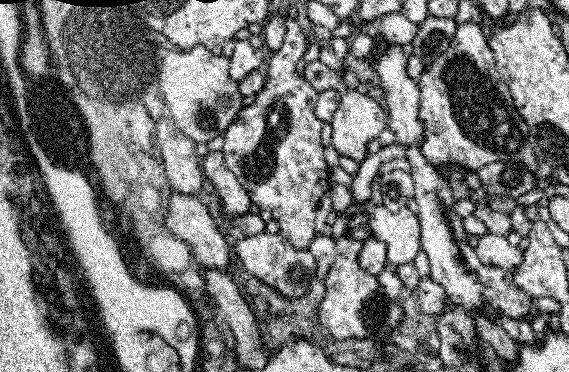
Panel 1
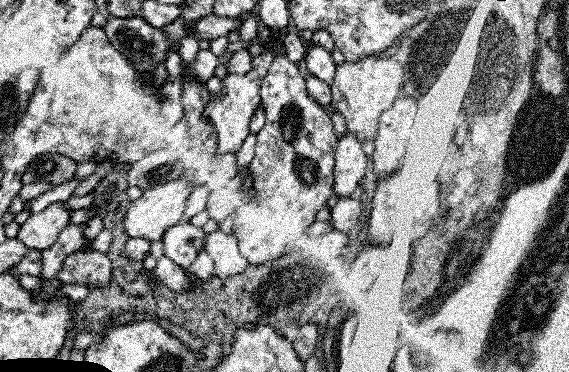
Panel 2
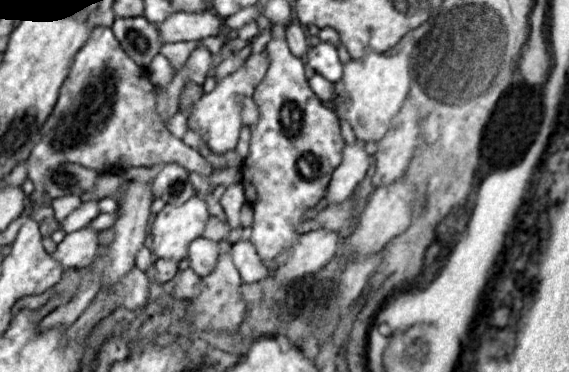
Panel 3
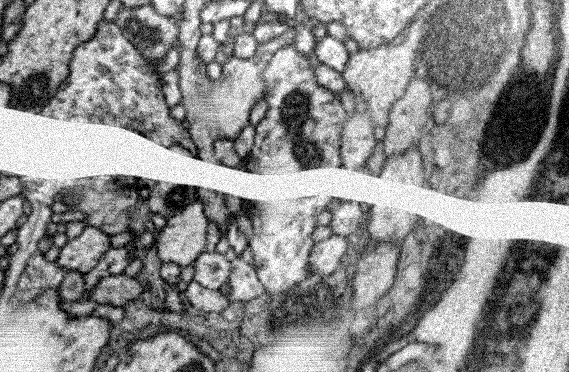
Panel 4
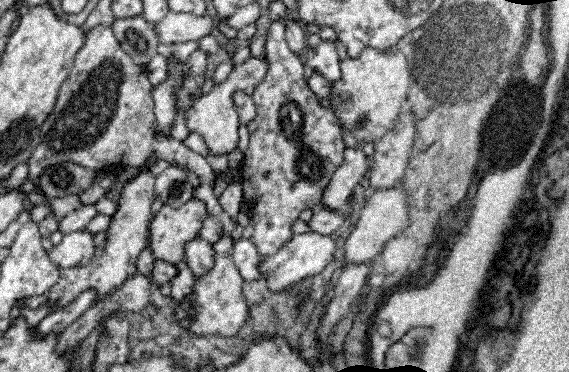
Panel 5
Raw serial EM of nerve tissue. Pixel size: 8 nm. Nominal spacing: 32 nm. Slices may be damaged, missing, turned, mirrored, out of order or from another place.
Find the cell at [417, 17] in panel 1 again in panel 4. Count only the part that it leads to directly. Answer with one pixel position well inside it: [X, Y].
[166, 3]

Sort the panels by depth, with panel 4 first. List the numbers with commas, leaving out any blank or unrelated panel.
4, 2, 3, 5, 1

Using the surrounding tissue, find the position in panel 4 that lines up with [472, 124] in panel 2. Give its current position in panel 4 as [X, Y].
[451, 104]

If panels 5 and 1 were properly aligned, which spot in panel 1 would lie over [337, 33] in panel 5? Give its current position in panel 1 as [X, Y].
[231, 33]

